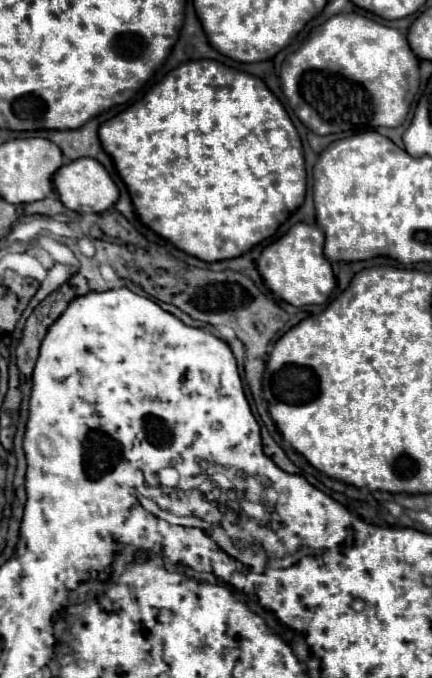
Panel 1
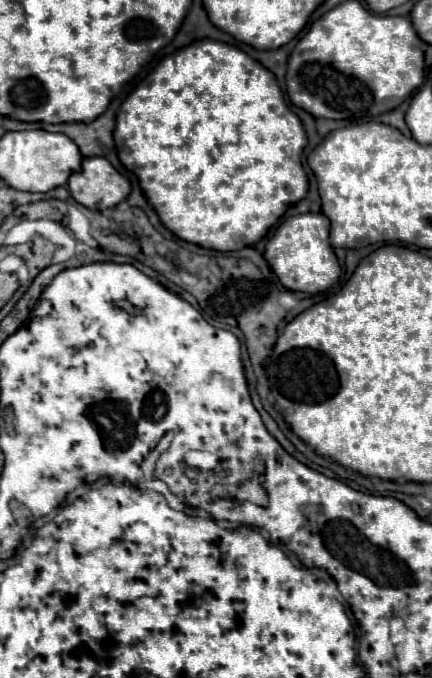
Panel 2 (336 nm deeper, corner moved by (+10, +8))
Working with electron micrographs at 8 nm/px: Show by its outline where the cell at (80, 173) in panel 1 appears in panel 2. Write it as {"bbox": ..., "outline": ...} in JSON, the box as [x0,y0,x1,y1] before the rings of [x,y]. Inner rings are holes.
{"bbox":[68,158,132,208],"outline":[[[84,158],[82,172],[74,172],[68,180],[72,198],[88,208],[114,208],[128,198],[132,186],[106,158]]]}

